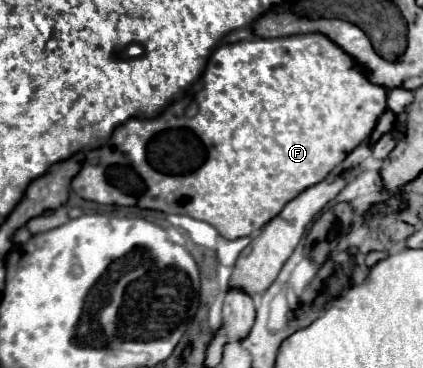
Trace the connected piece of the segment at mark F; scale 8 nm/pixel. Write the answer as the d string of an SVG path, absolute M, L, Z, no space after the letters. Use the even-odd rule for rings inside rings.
M321 33L291 35L291 37L279 37L279 39L251 39L251 41L221 45L209 57L201 79L187 89L187 93L181 101L171 103L155 119L129 119L125 125L117 127L113 137L101 149L93 151L93 157L83 163L81 171L77 173L77 177L71 183L71 189L83 199L103 203L103 205L129 205L129 207L141 207L141 209L155 209L155 211L163 211L163 213L189 215L193 219L211 223L227 239L239 239L239 237L251 235L253 231L259 231L297 193L301 193L309 185L323 181L333 171L333 167L337 167L347 157L347 153L351 149L355 149L361 141L365 141L365 137L371 135L371 131L375 129L377 119L385 111L385 107L387 107L385 89L369 83L365 79L365 75L359 71L359 67L353 63L353 59Z

